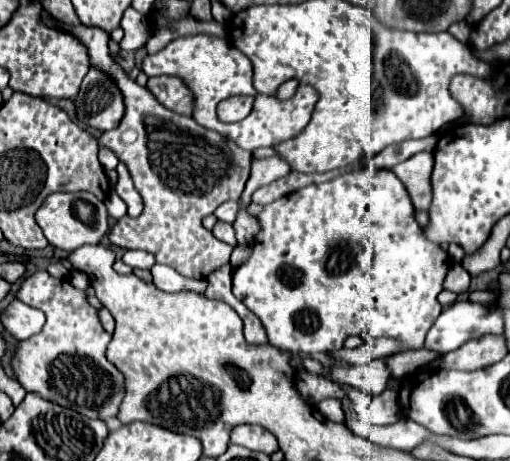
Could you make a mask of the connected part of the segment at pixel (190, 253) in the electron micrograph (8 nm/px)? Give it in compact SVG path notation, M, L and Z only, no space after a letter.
M43 19L43 23L51 29L61 29L73 35L81 45L85 45L89 65L113 77L113 83L123 95L125 115L119 127L99 137L99 147L111 149L119 163L125 163L133 177L135 189L143 197L143 213L141 217L125 215L119 219L107 235L109 245L121 249L143 249L155 255L157 263L169 265L177 273L193 279L205 279L217 267L229 263L233 247L215 239L213 233L201 225L201 221L221 203L241 197L249 179L253 155L273 157L277 151L271 147L257 149L253 153L243 149L227 149L223 135L197 125L197 121L191 117L183 117L165 109L153 97L153 93L143 87L147 83L145 73L139 73L135 79L141 85L139 87L109 55L109 35L101 33L101 29L87 29L83 25L71 27L55 19Z

